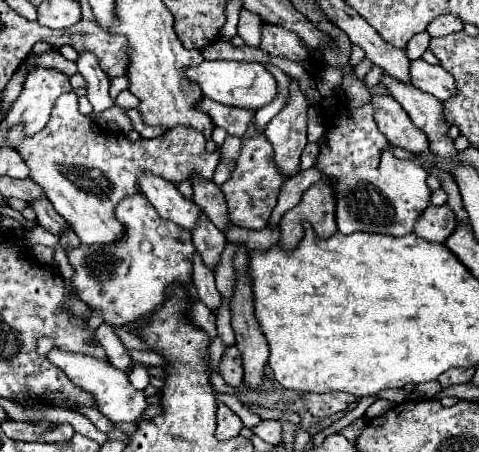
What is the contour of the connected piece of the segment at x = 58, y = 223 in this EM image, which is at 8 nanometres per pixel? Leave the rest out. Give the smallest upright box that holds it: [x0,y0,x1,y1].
[30,197,68,235]

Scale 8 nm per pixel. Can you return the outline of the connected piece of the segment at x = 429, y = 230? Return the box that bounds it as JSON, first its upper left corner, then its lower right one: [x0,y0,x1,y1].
[414,205,458,243]

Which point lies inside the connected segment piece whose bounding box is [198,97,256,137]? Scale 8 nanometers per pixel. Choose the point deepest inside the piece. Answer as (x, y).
(235, 121)

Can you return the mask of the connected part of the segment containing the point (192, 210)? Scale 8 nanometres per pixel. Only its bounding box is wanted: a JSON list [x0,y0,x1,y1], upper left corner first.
[138,171,198,229]

